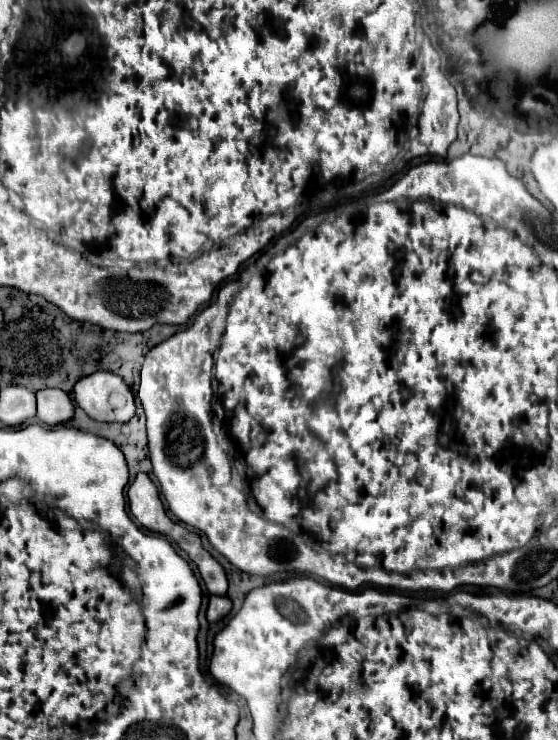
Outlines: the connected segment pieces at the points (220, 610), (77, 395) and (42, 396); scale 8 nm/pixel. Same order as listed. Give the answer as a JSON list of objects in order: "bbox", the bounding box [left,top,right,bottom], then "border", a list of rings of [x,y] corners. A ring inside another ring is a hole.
[{"bbox":[206,595,232,623],"border":[[[212,595],[210,601],[208,601],[208,613],[206,613],[206,617],[208,617],[210,623],[214,623],[214,621],[226,617],[230,613],[230,609],[232,609],[232,601],[228,597],[214,597]]]},{"bbox":[74,371,134,423],"border":[[[96,371],[74,385],[74,399],[88,417],[104,423],[124,423],[134,415],[134,397],[122,377]]]},{"bbox":[36,389,74,425],"border":[[[40,389],[36,391],[38,399],[38,419],[46,425],[60,425],[72,419],[74,405],[62,389]]]}]

